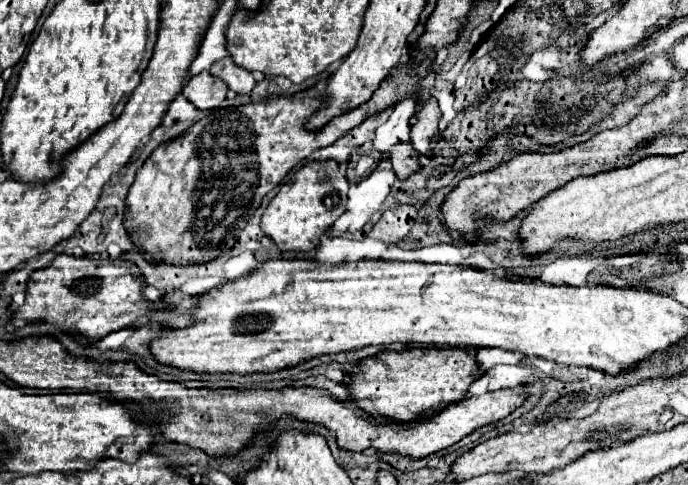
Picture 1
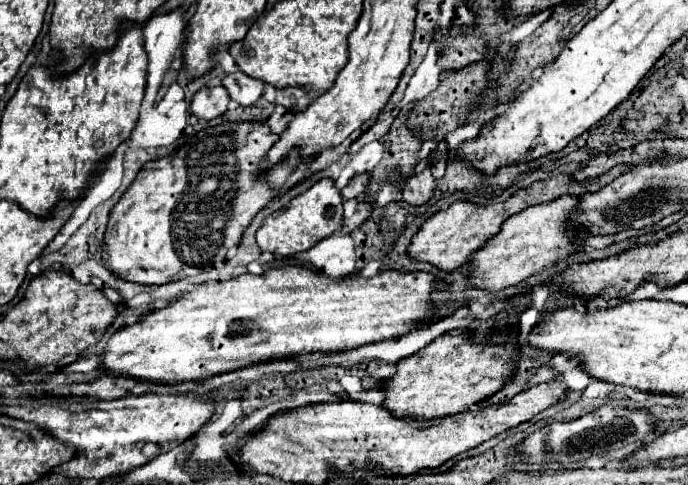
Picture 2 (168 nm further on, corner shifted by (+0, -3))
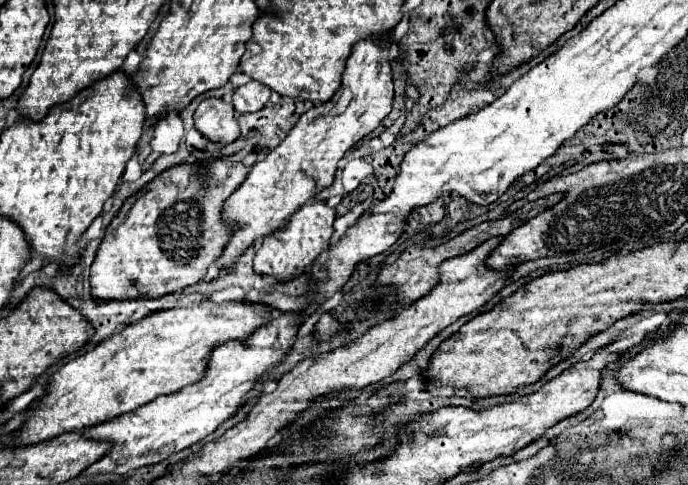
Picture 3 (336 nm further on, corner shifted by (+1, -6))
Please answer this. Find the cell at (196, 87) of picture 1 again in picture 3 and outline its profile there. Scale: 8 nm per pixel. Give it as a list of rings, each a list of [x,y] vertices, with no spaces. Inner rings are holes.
[[[206,99],[194,113],[196,129],[210,141],[228,145],[240,137],[240,127],[234,119],[234,107],[222,99]]]

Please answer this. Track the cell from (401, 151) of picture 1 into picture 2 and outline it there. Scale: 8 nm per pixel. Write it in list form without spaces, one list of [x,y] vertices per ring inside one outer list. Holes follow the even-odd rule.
[[[425,168],[423,172],[417,172],[405,178],[401,196],[405,202],[419,206],[419,204],[425,204],[433,196],[433,188],[435,188],[435,178],[431,176],[431,170]]]

